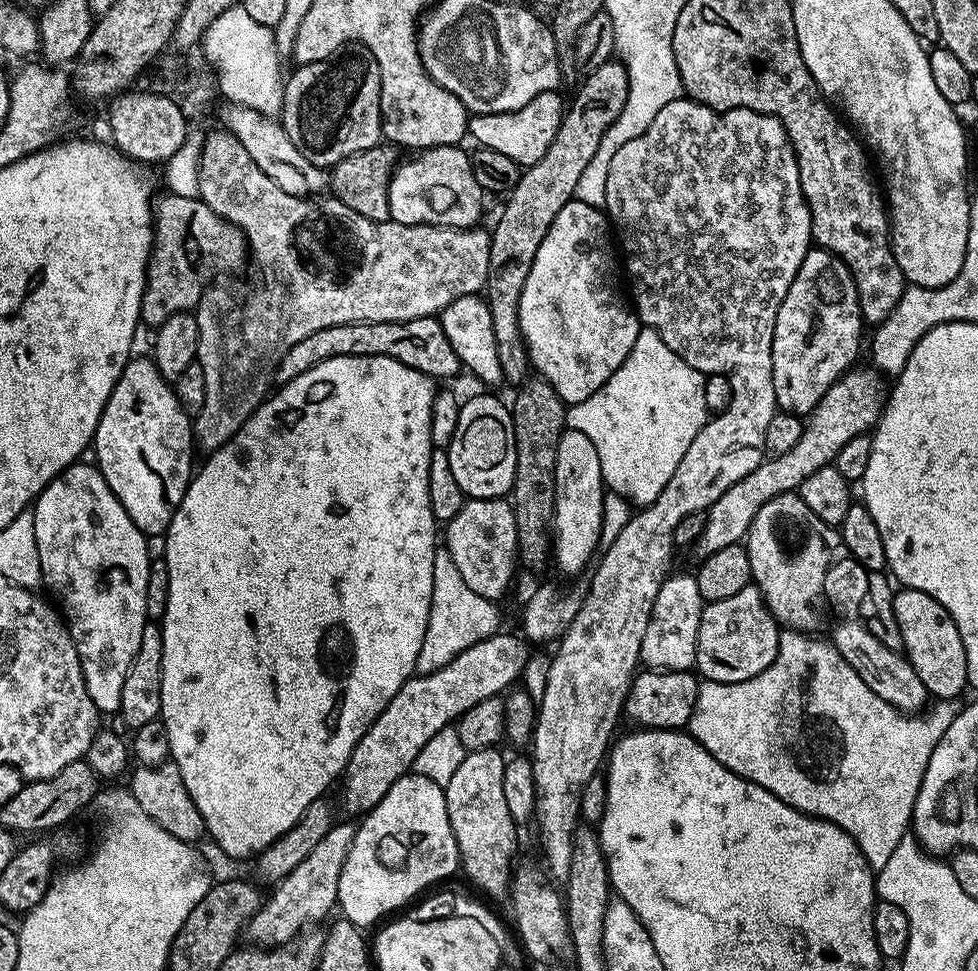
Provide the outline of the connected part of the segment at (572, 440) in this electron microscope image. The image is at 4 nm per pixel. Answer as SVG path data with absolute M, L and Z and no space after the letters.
M568 428L558 442L558 458L554 470L556 501L552 515L552 546L554 564L564 572L580 572L584 563L600 547L599 534L602 530L604 479L598 462L598 450L586 434Z

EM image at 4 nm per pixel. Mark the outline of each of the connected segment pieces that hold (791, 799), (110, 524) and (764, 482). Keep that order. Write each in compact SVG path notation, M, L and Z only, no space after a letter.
M781 631L778 654L774 658L774 662L770 666L766 666L766 670L762 670L762 674L749 680L743 680L740 684L704 680L698 690L698 698L694 702L694 714L690 718L687 731L713 758L722 762L722 766L726 766L734 774L770 790L770 794L774 794L782 802L794 806L799 812L805 812L808 816L816 816L819 820L831 820L842 830L846 830L846 834L850 834L850 838L854 838L854 842L862 850L866 862L873 870L878 870L882 866L886 866L886 862L890 859L890 854L894 854L898 842L902 842L902 838L909 835L914 802L918 798L918 790L922 786L926 766L930 766L930 754L934 754L934 746L938 746L938 742L942 742L942 734L946 734L950 722L954 722L958 704L956 700L936 700L927 709L928 716L900 712L894 706L890 706L890 702L878 698L878 694L874 694L874 690L870 690L870 686L866 686L866 682L862 682L862 678L858 678L858 674L854 674L854 666L850 666L850 662L846 662L846 658L842 658L838 654L838 650L832 643L827 639L815 640L816 638L815 635L806 632Z
M84 463L67 465L44 487L42 494L35 497L31 509L34 538L43 587L48 587L65 604L62 615L80 655L86 690L97 712L116 714L122 702L122 682L126 682L130 662L134 662L134 654L138 654L138 646L142 646L142 630L149 623L146 610L146 578L150 563L148 542L138 526L134 526L130 514L126 514L122 502L118 502L110 490L99 467Z
M868 366L860 367L845 372L834 382L834 386L830 386L830 390L826 390L816 409L807 417L804 433L802 438L798 438L794 450L773 460L765 459L753 472L746 474L746 478L730 486L726 494L722 494L722 498L707 509L704 529L694 545L701 557L723 550L725 546L741 543L747 537L750 522L766 501L778 494L796 492L802 482L814 474L814 470L829 467L835 461L838 450L842 450L850 438L863 436L875 429L886 403L886 384L884 388L880 372Z

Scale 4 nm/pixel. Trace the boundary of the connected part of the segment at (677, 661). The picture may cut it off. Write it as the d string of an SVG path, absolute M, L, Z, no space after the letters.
M669 575L664 585L658 590L650 626L646 626L646 638L642 638L641 661L652 670L689 671L696 663L696 639L704 606L702 594L698 594L698 582L695 575Z

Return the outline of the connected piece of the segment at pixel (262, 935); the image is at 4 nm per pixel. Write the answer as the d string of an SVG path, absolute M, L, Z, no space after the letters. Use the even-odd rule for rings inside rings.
M333 823L330 831L326 834L326 838L322 838L322 842L318 842L310 858L306 858L306 862L301 862L295 870L290 870L290 874L286 879L280 881L271 889L272 897L263 901L262 907L246 925L246 936L249 936L251 943L256 946L279 946L292 940L293 937L300 935L305 931L306 926L311 920L320 920L327 914L331 908L337 907L336 899L338 898L338 878L342 878L342 866L346 866L346 854L350 854L350 846L356 837L357 825Z

